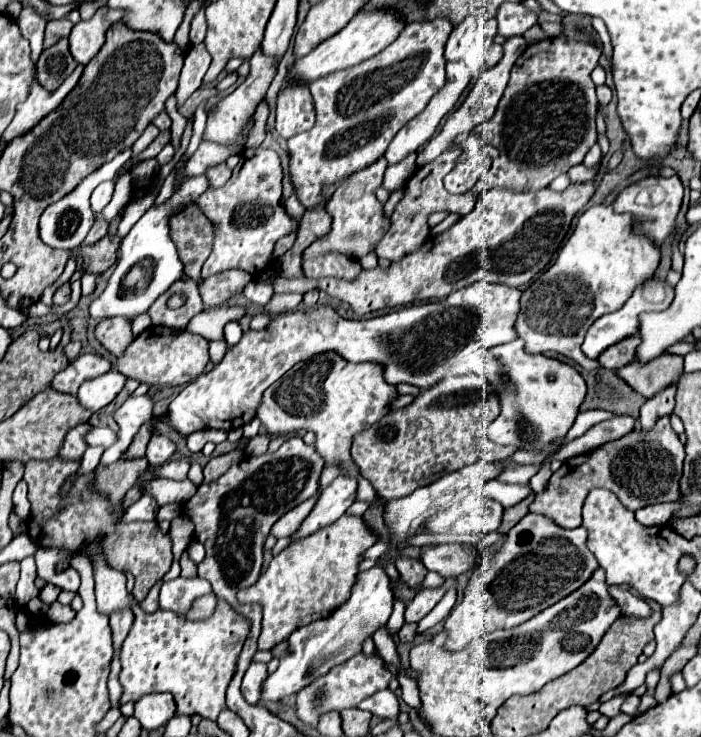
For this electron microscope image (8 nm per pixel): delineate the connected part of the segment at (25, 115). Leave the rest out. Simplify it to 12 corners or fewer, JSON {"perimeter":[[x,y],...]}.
{"perimeter":[[83,66],[57,90],[33,82],[27,100],[5,130],[3,142],[27,132],[75,88]]}

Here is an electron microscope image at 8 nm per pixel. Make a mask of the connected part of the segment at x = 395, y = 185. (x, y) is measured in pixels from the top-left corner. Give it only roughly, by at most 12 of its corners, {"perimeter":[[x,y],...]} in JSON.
{"perimeter":[[415,158],[393,164],[385,172],[383,188],[395,192],[415,172]]}

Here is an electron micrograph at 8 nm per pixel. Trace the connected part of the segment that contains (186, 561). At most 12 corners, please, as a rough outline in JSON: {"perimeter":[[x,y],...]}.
{"perimeter":[[187,549],[179,561],[181,576],[197,576],[197,565],[189,558]]}

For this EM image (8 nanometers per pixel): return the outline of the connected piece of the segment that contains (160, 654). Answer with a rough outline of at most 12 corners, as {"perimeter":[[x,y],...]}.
{"perimeter":[[217,604],[189,622],[139,606],[121,702],[171,692],[215,720],[249,622]]}

